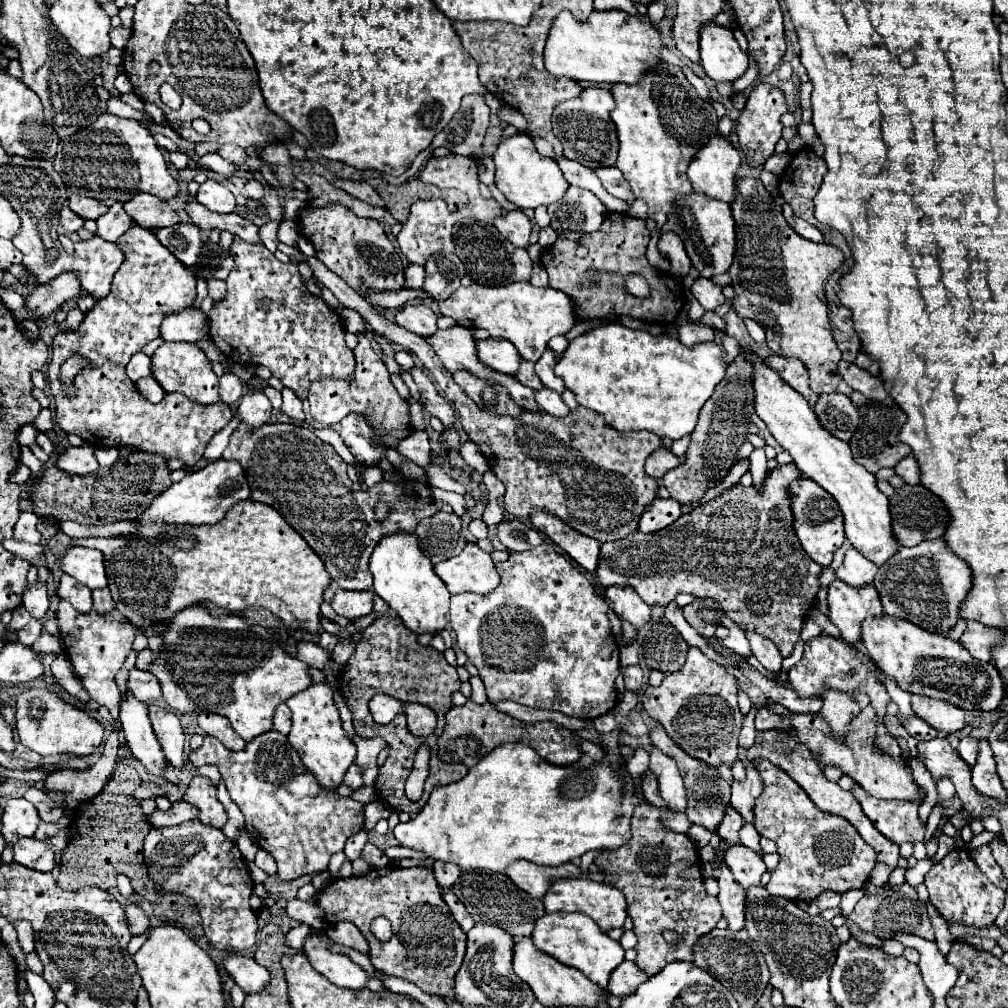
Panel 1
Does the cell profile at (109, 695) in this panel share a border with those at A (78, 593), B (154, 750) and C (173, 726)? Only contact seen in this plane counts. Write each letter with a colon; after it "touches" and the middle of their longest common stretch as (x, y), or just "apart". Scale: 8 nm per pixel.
A: touches (74, 606)
B: touches (118, 708)
C: apart

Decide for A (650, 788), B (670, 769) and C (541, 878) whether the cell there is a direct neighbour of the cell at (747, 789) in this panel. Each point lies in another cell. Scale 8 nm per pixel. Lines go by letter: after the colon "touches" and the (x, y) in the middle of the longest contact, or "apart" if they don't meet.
A: apart
B: apart
C: apart

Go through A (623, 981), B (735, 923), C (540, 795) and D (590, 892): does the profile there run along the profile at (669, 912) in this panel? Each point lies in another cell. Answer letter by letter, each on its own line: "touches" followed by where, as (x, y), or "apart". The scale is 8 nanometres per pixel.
A: touches (641, 969)
B: touches (720, 906)
C: touches (627, 839)
D: touches (622, 893)

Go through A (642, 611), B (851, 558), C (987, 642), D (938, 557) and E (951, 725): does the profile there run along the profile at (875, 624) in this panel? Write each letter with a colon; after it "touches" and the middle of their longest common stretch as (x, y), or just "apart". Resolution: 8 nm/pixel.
A: apart
B: apart
C: touches (971, 654)
D: touches (914, 624)
E: touches (939, 698)

